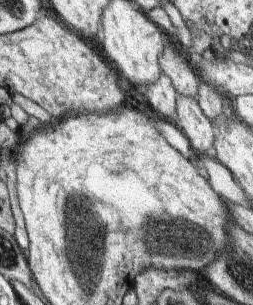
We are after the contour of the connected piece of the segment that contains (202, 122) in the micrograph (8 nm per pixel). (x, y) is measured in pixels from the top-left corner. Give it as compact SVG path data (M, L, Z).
M177 94L174 123L188 137L192 148L200 156L216 157L213 123L200 108L196 97Z

